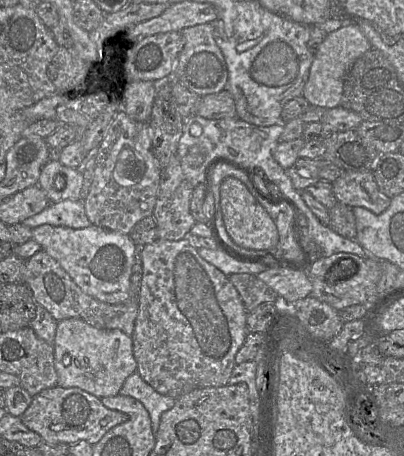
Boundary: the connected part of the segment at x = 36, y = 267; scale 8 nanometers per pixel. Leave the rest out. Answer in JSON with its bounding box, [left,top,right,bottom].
[24,247,142,336]

